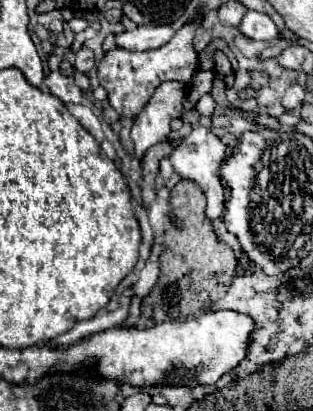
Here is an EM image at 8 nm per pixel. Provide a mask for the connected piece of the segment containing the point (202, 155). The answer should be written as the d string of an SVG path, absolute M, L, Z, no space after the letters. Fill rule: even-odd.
M194 126L194 130L184 138L184 142L180 146L176 146L172 150L172 154L168 156L176 174L180 174L180 178L194 180L202 188L202 192L206 194L206 216L208 216L208 220L216 220L224 212L226 192L224 192L222 178L220 178L220 166L222 166L224 158L226 158L226 146L222 144L222 140L210 128L202 128L202 126Z

